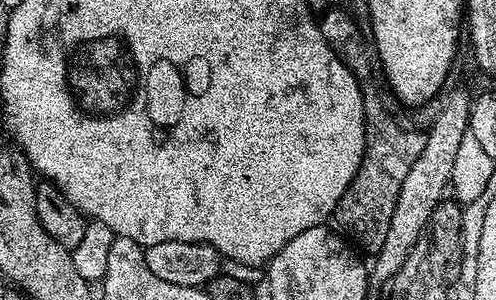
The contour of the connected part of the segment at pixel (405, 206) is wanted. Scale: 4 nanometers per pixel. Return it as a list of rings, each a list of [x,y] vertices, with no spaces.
[[[463,91],[446,92],[447,100],[443,108],[435,115],[431,128],[426,128],[423,148],[413,161],[413,169],[405,176],[401,185],[401,193],[397,197],[397,209],[393,209],[393,221],[389,221],[389,234],[385,237],[385,245],[374,256],[375,268],[369,271],[370,278],[379,283],[386,284],[392,275],[401,269],[405,257],[415,242],[428,230],[431,219],[431,211],[445,199],[445,193],[449,187],[448,179],[453,170],[453,160],[456,158],[457,147],[462,137],[469,132],[471,122],[472,96]]]

